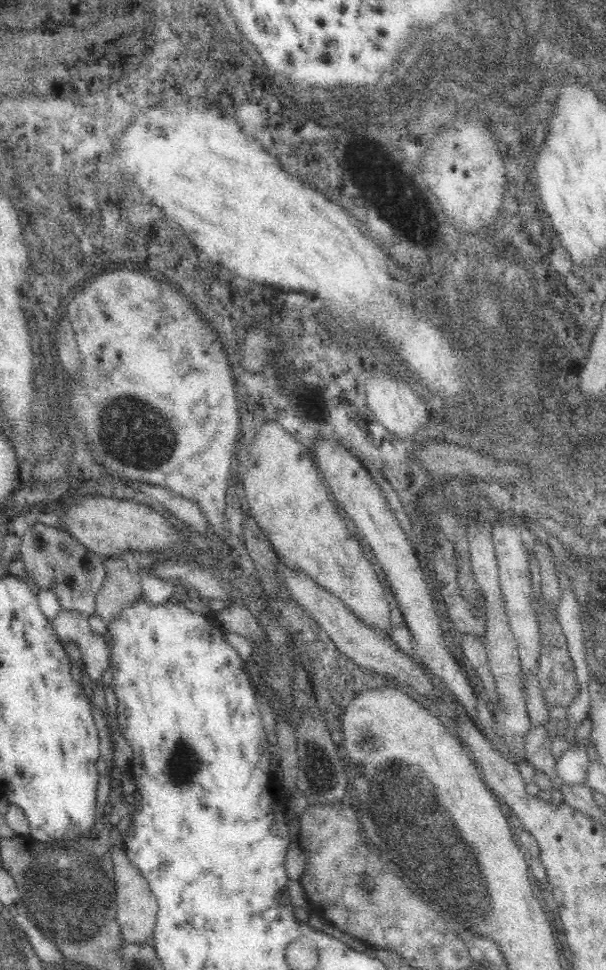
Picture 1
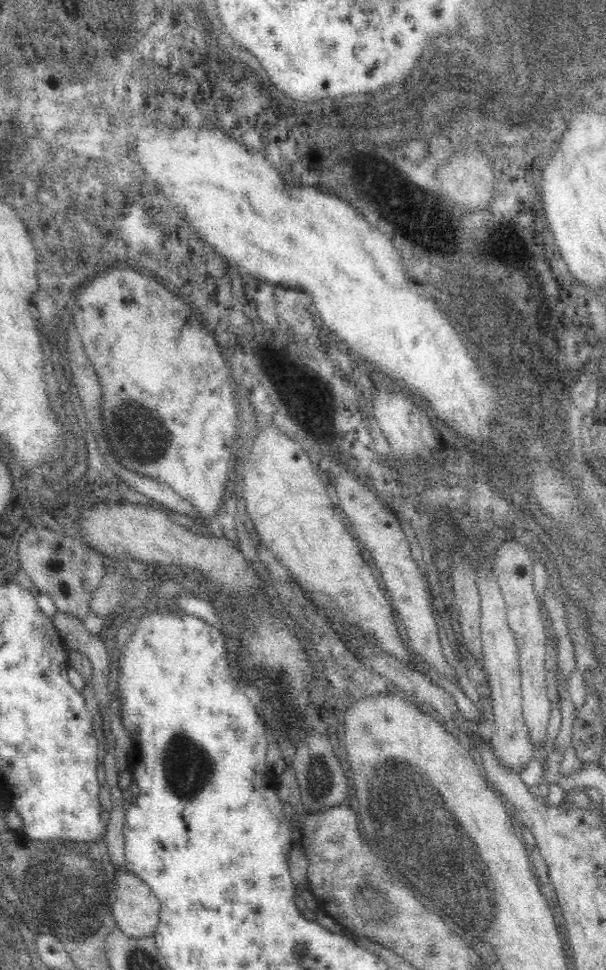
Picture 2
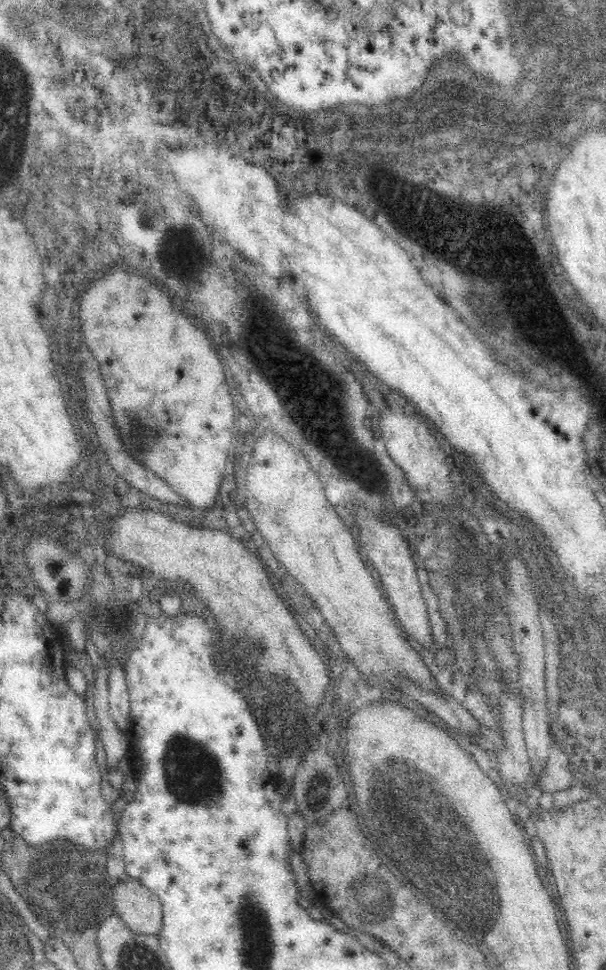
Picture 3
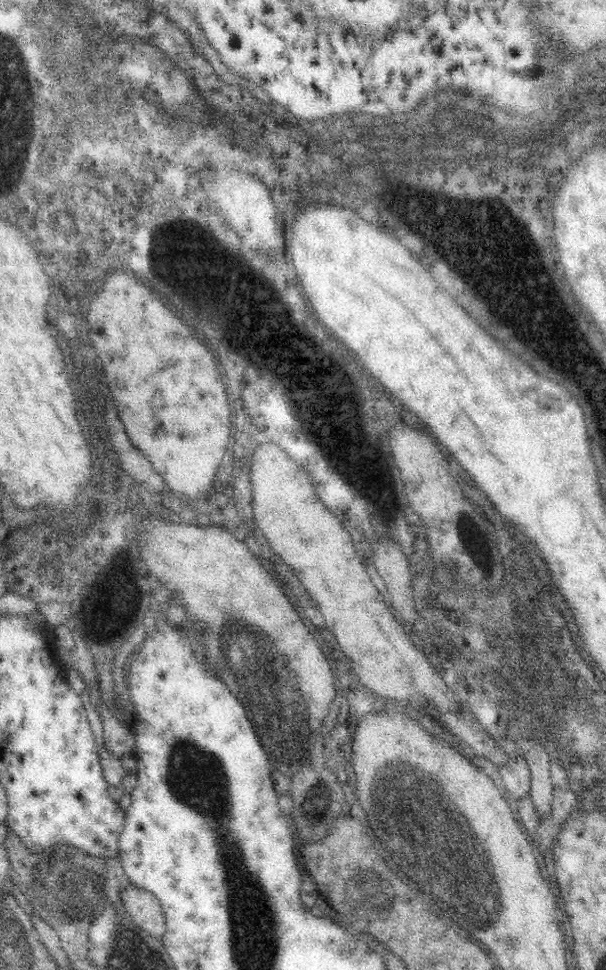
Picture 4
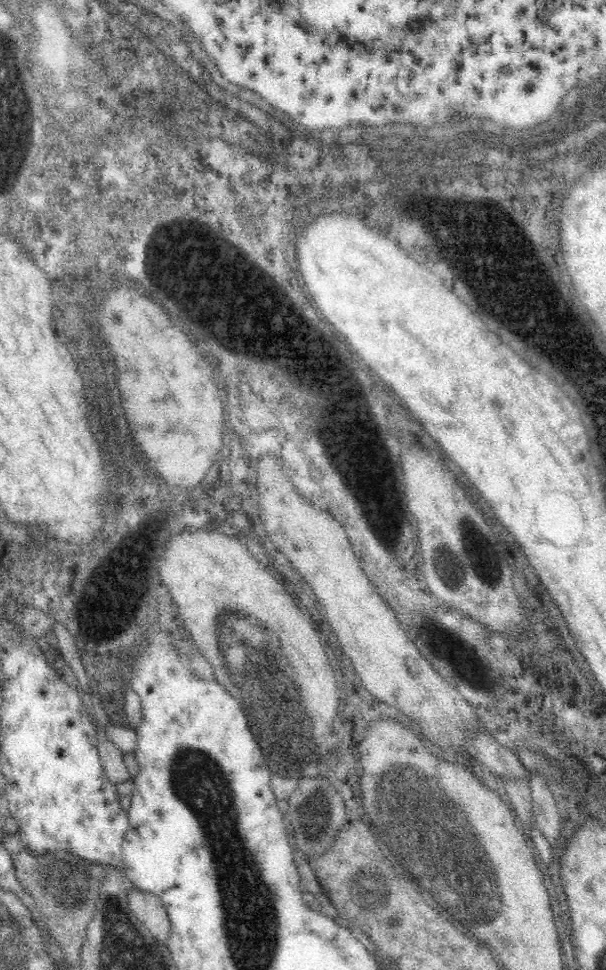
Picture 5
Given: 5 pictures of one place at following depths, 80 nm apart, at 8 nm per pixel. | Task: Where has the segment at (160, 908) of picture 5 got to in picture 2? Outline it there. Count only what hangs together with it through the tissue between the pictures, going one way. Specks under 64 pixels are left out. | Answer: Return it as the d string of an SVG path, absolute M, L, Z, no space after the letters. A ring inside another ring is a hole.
M126 866L116 867L113 917L129 939L152 937L160 912L160 901L152 889Z

